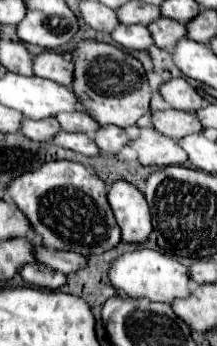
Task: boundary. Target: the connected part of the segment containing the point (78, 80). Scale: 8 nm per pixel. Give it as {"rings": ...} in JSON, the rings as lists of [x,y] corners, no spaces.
{"rings":[[[82,40],[70,52],[74,62],[74,80],[70,90],[78,100],[82,100],[82,108],[102,126],[116,124],[120,128],[134,126],[136,120],[148,114],[148,104],[152,90],[146,80],[146,72],[142,64],[128,52],[96,42],[96,40]]]}

